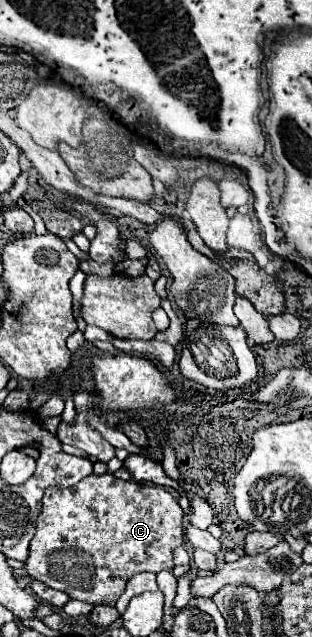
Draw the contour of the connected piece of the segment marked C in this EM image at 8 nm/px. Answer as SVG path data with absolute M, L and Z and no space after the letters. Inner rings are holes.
M89 475L73 487L49 487L43 495L43 509L37 517L37 531L25 561L27 575L47 587L67 593L71 599L91 605L115 605L129 577L173 567L173 549L183 545L183 511L177 499L159 485L123 481L115 475Z

